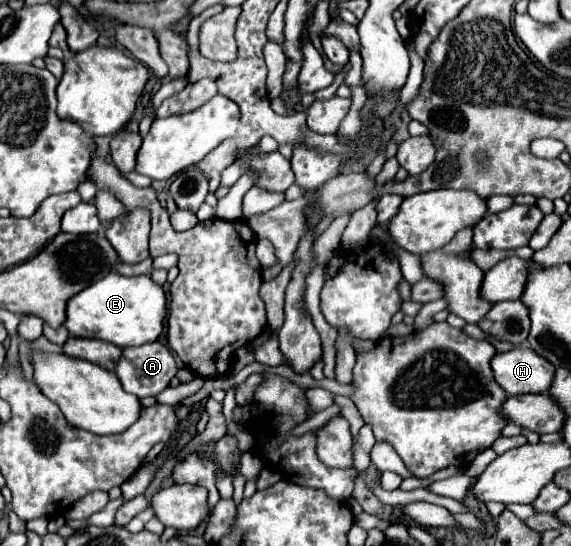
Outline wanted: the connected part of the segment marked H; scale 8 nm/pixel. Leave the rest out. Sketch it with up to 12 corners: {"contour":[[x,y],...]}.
{"contour":[[527,345],[491,367],[509,395],[547,393],[555,367]]}

